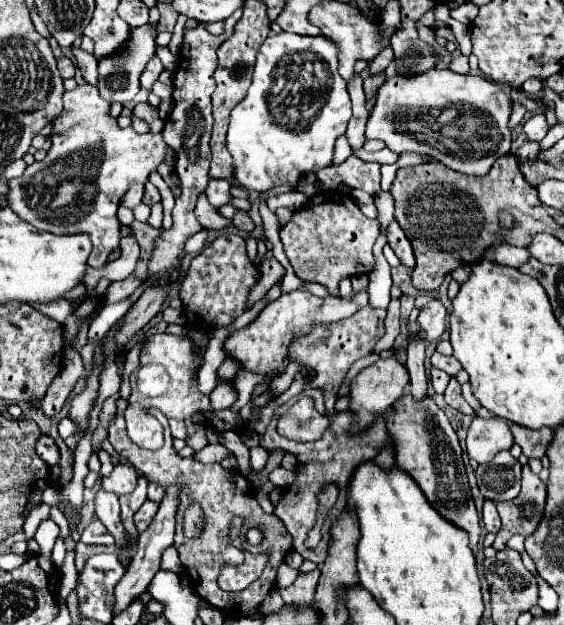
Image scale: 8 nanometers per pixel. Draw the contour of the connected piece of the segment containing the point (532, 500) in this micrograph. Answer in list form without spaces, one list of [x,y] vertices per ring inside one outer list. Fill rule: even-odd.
[[[523,465],[523,485],[521,493],[513,501],[501,501],[497,503],[497,511],[501,515],[501,531],[495,537],[493,547],[501,551],[507,543],[507,539],[515,533],[531,535],[537,529],[537,523],[541,521],[543,507],[547,499],[545,483],[529,469],[529,465]]]

